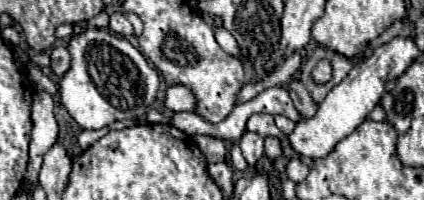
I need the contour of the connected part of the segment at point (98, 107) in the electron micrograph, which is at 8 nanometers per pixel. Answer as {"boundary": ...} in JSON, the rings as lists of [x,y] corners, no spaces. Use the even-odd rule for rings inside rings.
{"boundary":[[[90,28],[72,36],[68,44],[72,66],[62,76],[60,98],[62,106],[84,130],[100,130],[124,118],[144,118],[160,84],[158,72],[148,64],[140,50],[126,38],[108,32],[110,30]]]}

